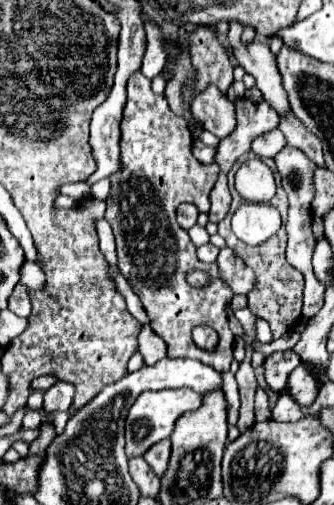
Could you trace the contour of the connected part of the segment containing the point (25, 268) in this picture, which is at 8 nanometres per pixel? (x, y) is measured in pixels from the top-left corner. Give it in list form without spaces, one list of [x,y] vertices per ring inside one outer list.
[[[25,261],[20,270],[19,283],[25,285],[29,290],[40,290],[45,282],[45,274],[39,264]]]

